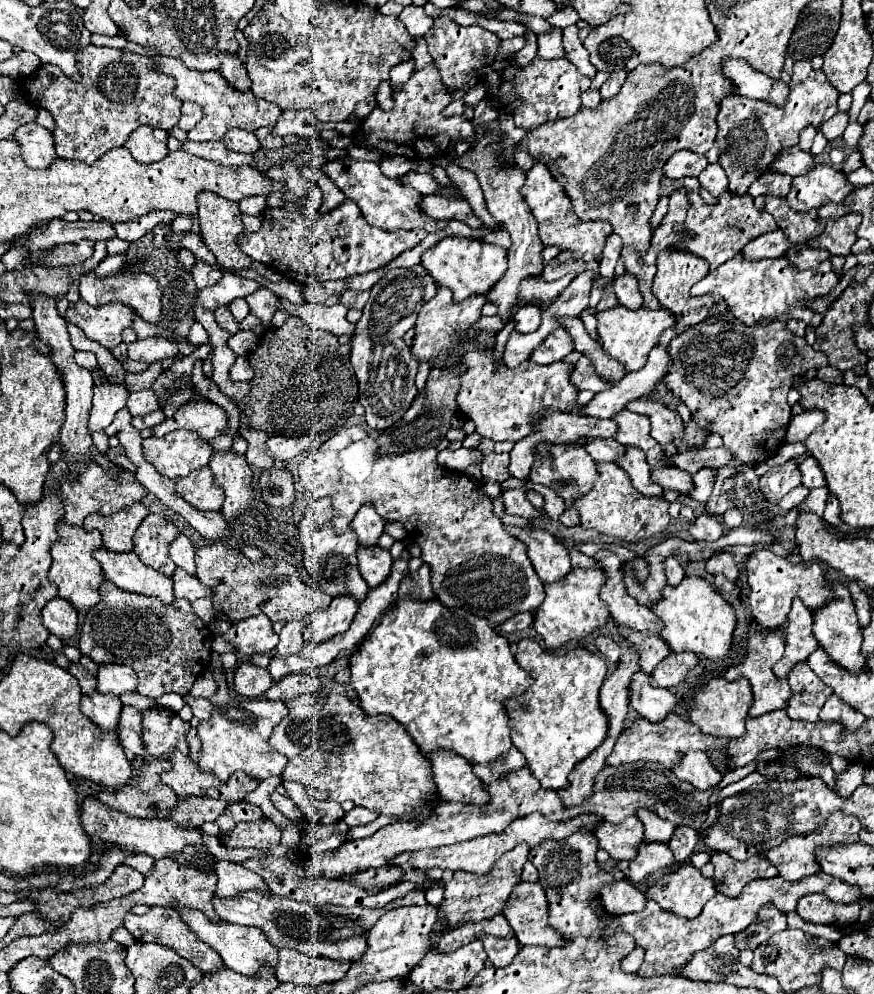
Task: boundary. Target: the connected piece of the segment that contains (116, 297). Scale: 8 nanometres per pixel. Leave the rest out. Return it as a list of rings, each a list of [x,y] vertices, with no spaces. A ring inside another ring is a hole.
[[[94,272],[86,274],[84,280],[80,280],[80,298],[86,300],[86,304],[90,306],[104,306],[104,304],[112,304],[112,302],[122,302],[126,306],[130,306],[132,310],[136,310],[146,322],[154,324],[160,320],[160,298],[162,298],[162,290],[156,282],[154,276],[150,274],[114,274],[110,278],[98,280],[94,276]]]

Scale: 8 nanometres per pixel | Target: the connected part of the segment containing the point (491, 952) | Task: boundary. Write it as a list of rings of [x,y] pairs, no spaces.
[[[482,936],[480,938],[484,944],[484,950],[488,954],[488,960],[496,966],[502,968],[510,964],[510,960],[518,952],[518,940],[516,936],[506,936],[506,938],[496,938],[496,936]]]

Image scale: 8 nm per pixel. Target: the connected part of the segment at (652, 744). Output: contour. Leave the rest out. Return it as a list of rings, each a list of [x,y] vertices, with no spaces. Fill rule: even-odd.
[[[678,714],[666,716],[662,722],[656,722],[656,724],[650,720],[638,720],[634,726],[630,726],[628,730],[624,730],[618,736],[612,754],[606,758],[606,764],[620,766],[620,764],[642,760],[642,762],[658,762],[664,768],[672,768],[674,764],[678,764],[678,760],[682,760],[682,756],[686,752],[698,750],[698,752],[706,752],[706,754],[726,754],[728,742],[730,740],[726,740],[726,738],[706,736],[692,722],[682,720]]]

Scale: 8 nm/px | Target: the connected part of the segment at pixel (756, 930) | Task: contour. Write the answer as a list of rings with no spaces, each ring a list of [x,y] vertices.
[[[762,908],[762,912],[756,916],[756,922],[752,922],[746,930],[734,934],[734,944],[738,944],[738,950],[756,950],[764,940],[784,928],[786,916],[778,912],[778,908]]]

